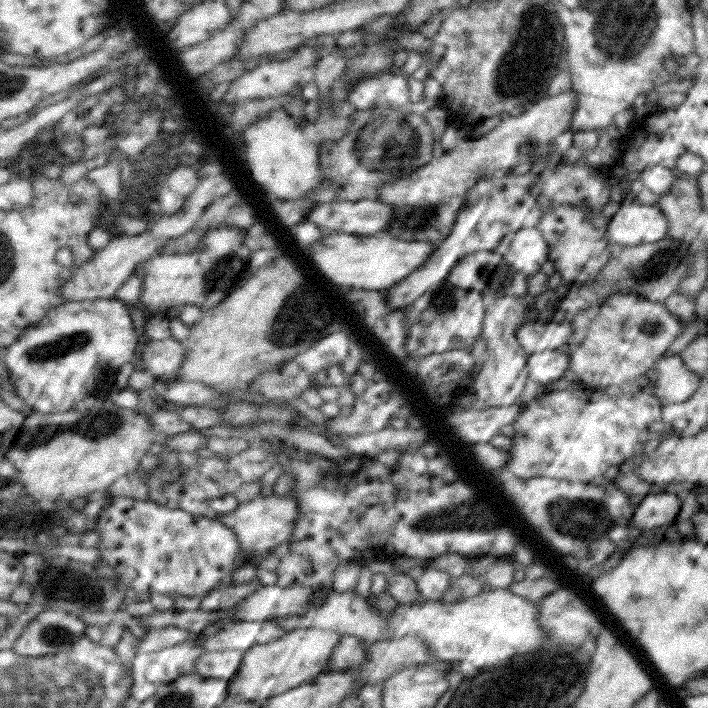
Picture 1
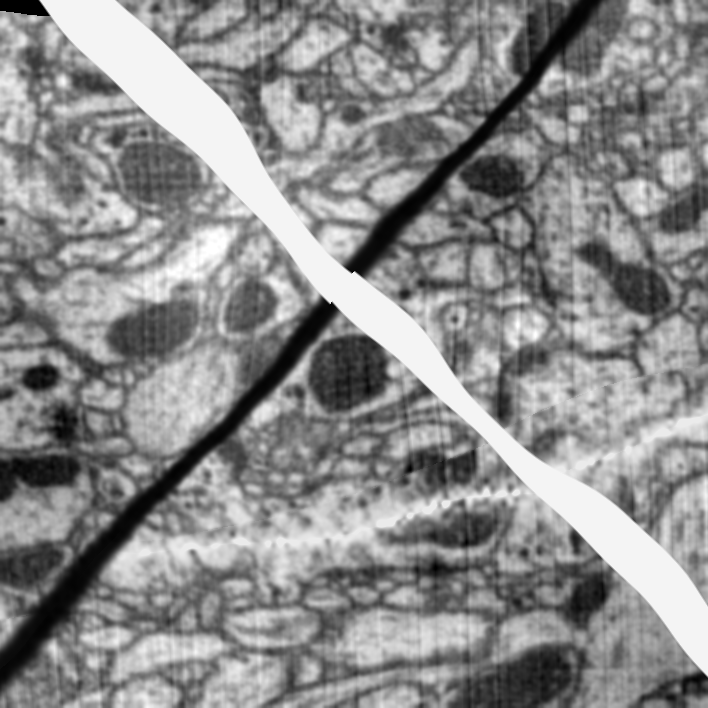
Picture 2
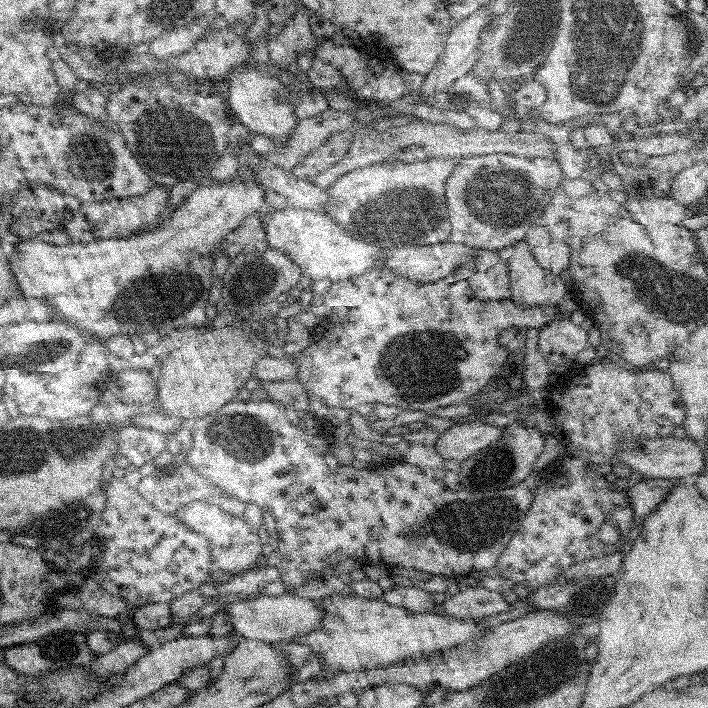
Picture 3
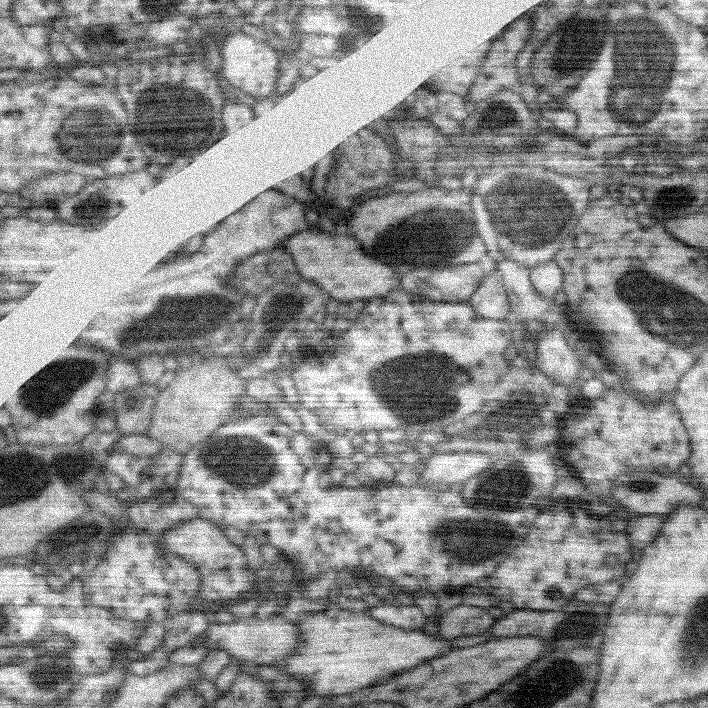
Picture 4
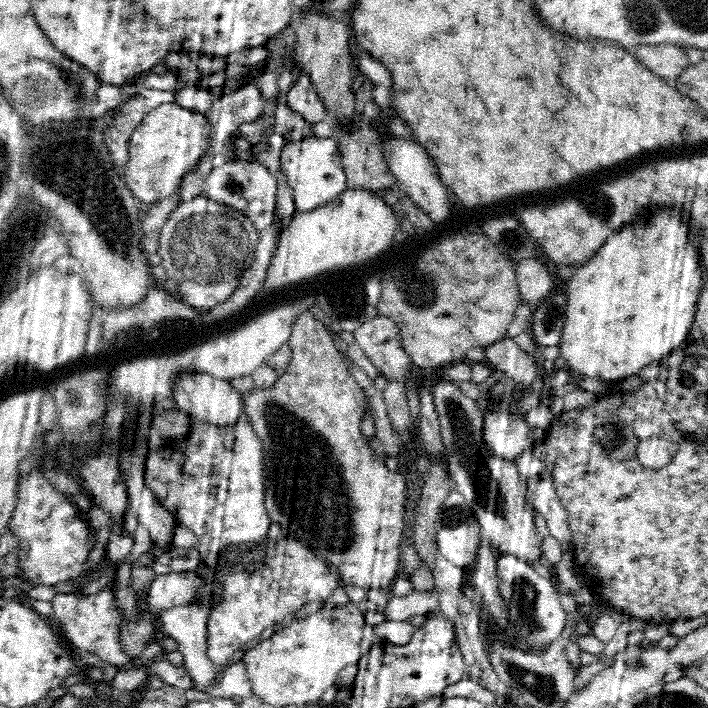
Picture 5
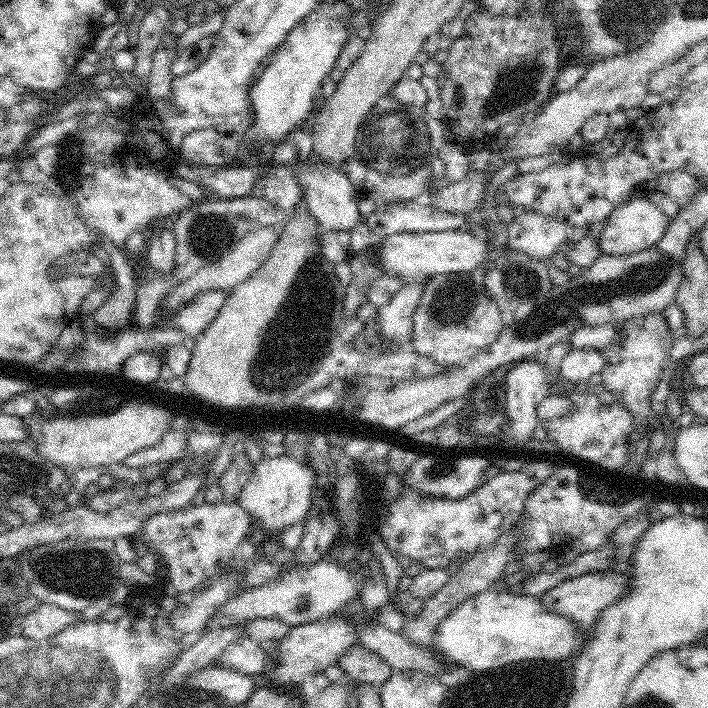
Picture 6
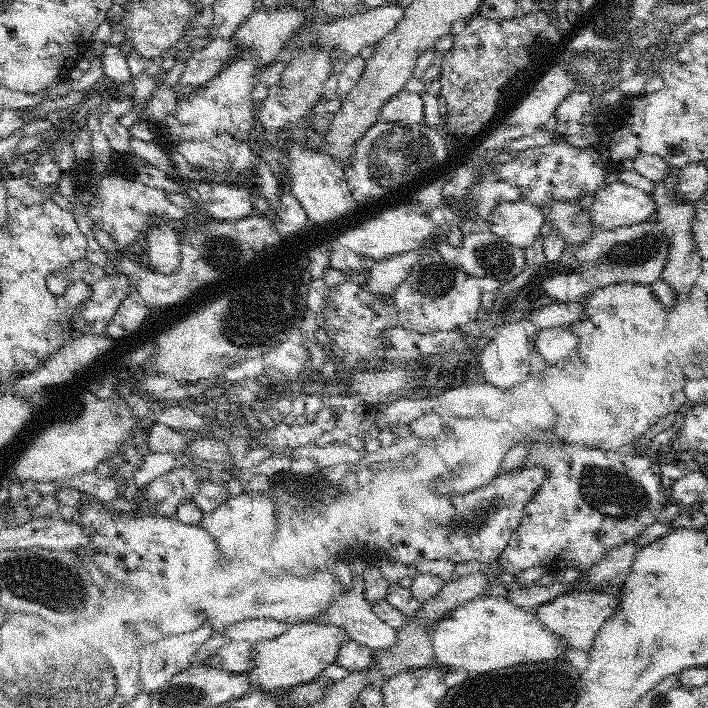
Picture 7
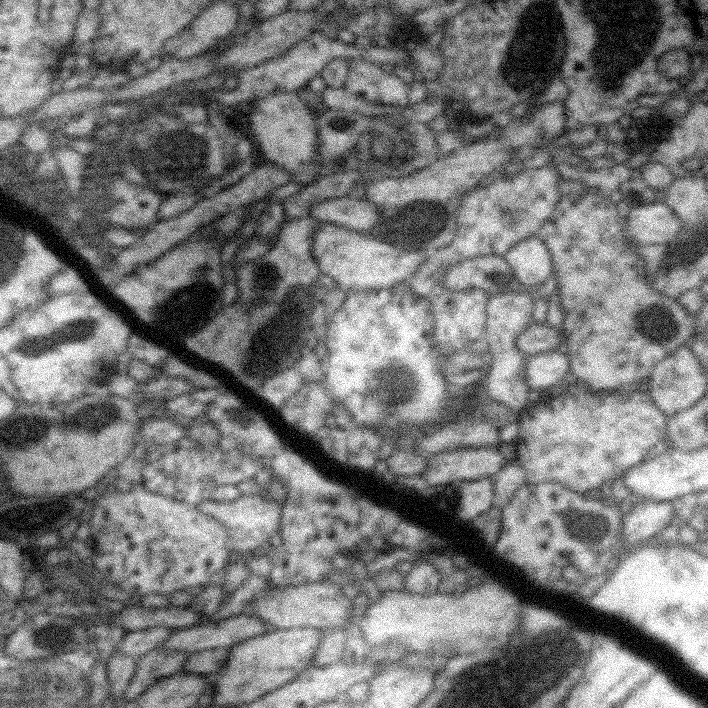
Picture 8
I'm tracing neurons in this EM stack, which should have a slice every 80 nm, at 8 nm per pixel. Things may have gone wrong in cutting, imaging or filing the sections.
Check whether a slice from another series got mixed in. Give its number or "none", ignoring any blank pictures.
5

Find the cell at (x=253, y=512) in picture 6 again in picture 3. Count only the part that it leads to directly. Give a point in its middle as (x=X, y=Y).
(x=234, y=549)

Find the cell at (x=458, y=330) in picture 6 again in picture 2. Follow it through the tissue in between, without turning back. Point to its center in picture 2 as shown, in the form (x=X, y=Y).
(x=446, y=263)

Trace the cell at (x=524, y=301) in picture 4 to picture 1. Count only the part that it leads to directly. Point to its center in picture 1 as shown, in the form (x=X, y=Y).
(x=501, y=382)

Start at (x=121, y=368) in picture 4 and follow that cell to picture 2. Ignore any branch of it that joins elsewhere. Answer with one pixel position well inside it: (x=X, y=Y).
(x=96, y=393)

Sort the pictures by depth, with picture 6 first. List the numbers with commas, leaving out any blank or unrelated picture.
6, 7, 1, 8, 2, 3, 4

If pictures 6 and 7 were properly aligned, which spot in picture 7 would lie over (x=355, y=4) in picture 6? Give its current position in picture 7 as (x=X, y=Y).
(x=357, y=19)

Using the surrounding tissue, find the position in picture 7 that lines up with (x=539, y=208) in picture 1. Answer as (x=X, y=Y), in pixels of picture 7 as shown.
(x=528, y=188)

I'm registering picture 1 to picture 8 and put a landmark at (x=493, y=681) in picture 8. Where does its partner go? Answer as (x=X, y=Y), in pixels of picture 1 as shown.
(x=498, y=685)

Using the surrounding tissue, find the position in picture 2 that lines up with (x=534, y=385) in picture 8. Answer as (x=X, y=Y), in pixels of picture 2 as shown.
(x=520, y=343)

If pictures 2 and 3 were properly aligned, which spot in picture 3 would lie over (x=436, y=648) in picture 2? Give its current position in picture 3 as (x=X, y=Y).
(x=445, y=649)

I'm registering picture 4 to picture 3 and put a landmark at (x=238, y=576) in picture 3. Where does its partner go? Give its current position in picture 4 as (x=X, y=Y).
(x=239, y=601)

